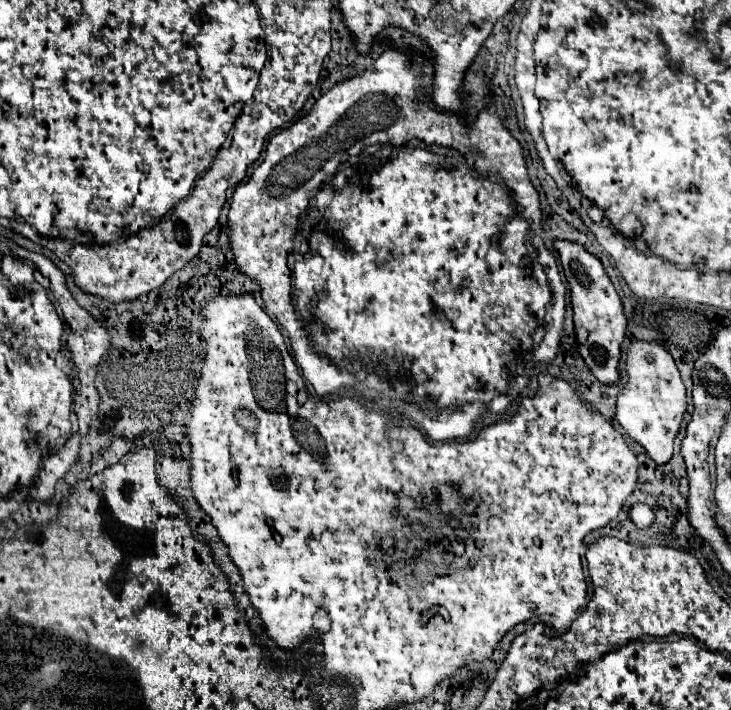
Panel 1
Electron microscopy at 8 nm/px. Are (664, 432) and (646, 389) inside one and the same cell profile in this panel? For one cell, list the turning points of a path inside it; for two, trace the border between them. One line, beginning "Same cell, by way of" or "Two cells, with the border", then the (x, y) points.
Same cell, by way of (651, 414)

